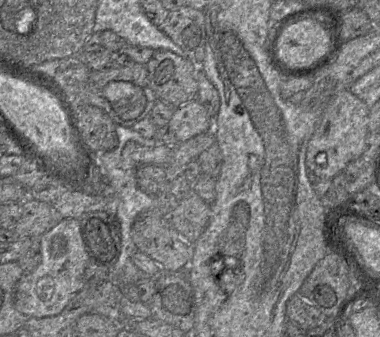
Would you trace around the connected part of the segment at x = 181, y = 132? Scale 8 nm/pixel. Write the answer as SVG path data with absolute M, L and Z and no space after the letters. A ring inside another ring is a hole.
M197 99L175 108L168 123L179 143L204 132L212 131L214 119Z

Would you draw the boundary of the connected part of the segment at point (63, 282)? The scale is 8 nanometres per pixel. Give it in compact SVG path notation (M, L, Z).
M62 218L57 225L39 236L41 261L30 273L24 273L15 289L16 309L28 317L59 314L71 297L85 284L88 254L80 233L79 219Z

